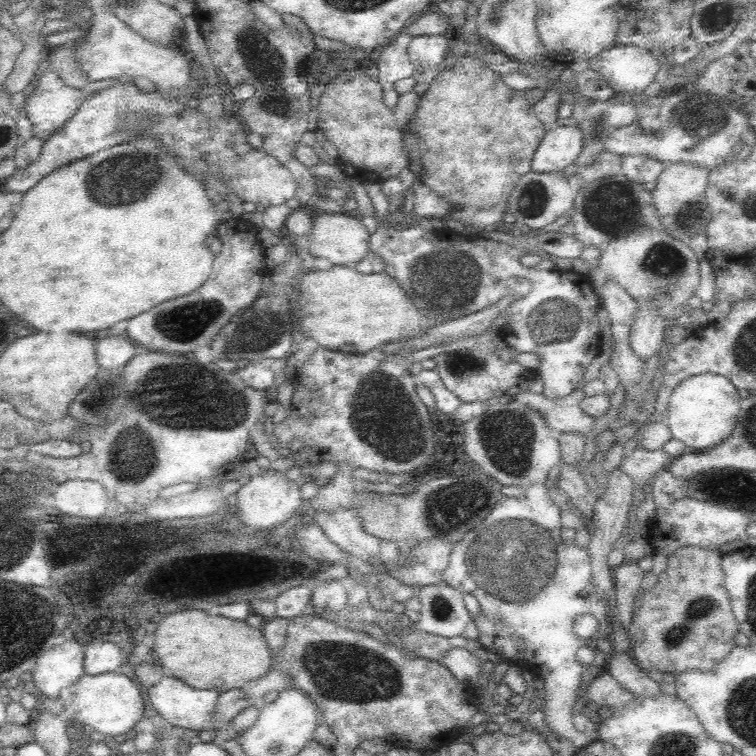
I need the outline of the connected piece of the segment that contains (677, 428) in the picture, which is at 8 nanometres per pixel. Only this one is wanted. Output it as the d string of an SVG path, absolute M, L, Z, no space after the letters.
M694 374L679 382L671 392L668 408L662 411L673 438L699 451L724 442L736 425L741 400L729 378L719 374Z

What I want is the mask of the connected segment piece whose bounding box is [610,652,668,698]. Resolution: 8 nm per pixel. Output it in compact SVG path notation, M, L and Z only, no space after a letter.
M614 652L614 658L610 660L610 674L622 688L632 693L633 698L656 696L668 688L650 679L646 671L643 671L634 660L630 660L626 652Z

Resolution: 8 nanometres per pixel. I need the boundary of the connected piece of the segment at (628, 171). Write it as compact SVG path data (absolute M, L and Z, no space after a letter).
M643 154L623 156L621 172L630 180L651 187L664 170L664 163Z

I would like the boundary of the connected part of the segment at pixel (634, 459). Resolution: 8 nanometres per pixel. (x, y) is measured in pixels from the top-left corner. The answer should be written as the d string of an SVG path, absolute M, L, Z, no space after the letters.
M637 447L629 455L622 456L620 468L633 480L635 487L639 481L650 485L655 476L668 469L672 457L662 448L646 450Z

